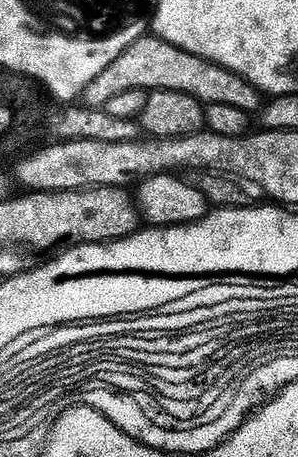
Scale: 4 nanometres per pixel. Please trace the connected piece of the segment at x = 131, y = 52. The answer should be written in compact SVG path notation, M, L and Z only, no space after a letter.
M144 37L130 43L117 57L117 61L109 65L109 69L93 77L81 99L92 109L103 109L112 97L117 97L117 93L125 93L125 89L141 89L148 93L176 91L198 99L204 105L234 105L235 108L248 113L258 112L261 107L261 92L252 83L221 65L197 57L193 53L185 53L185 49L158 37Z

